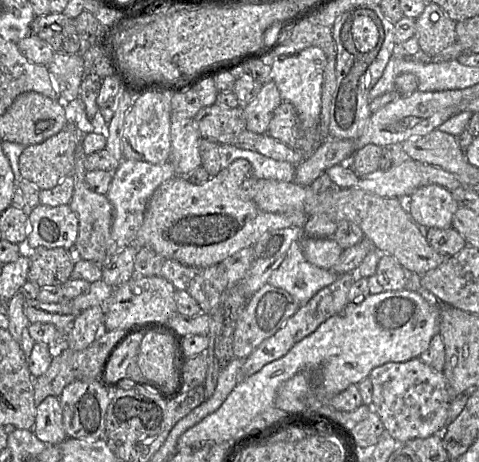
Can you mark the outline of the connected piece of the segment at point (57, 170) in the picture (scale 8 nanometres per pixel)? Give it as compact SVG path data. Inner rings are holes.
M70 120L61 131L39 144L24 148L19 170L24 180L40 190L55 187L74 169L74 156L81 134Z

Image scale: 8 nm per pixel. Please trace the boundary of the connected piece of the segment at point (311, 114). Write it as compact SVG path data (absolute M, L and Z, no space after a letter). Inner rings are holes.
M311 46L295 54L272 58L270 64L271 79L275 82L282 101L288 101L295 107L304 130L317 129L321 114L324 69L327 64L324 51Z

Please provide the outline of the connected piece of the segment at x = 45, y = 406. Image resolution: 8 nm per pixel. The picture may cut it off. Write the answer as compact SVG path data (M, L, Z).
M48 396L37 405L33 431L47 445L60 445L67 438L59 397Z

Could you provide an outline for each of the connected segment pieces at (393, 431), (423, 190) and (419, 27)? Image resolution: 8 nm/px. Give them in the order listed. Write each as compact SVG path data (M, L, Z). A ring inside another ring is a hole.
M419 358L406 362L389 362L371 370L371 407L380 417L385 430L400 444L415 438L442 433L448 424L450 397L443 372L438 372Z
M431 184L417 188L406 199L413 221L422 229L452 228L452 218L459 208L451 192L443 186Z
M427 3L424 11L416 18L415 36L422 55L434 56L456 41L456 22L435 3Z

